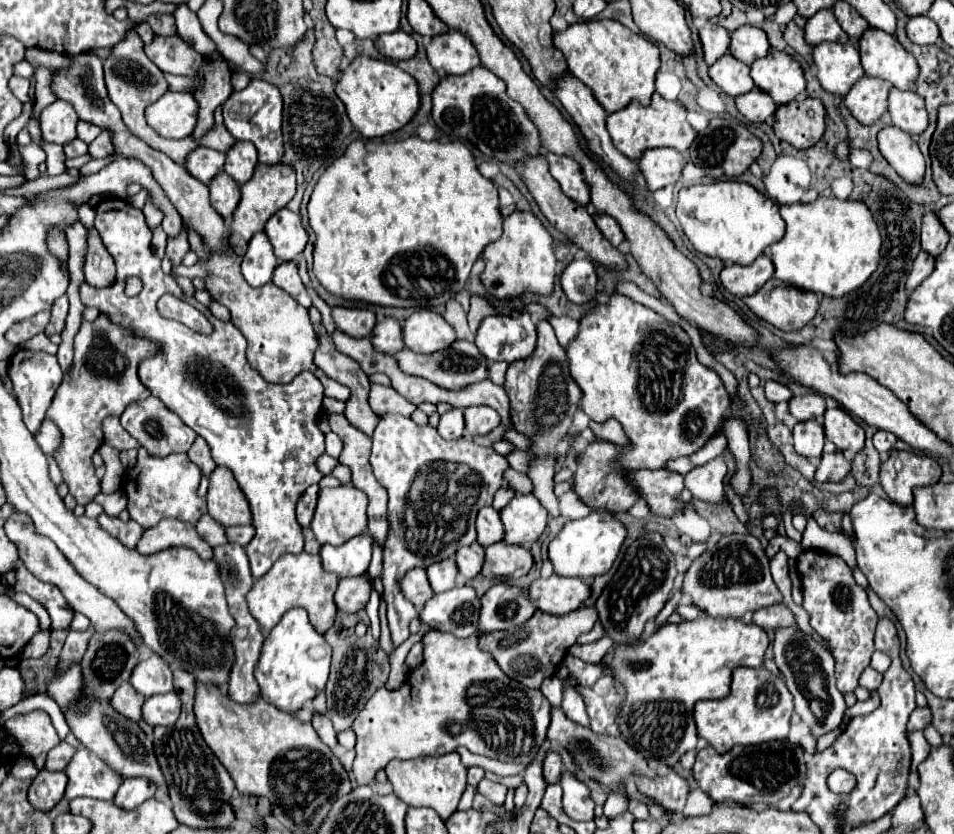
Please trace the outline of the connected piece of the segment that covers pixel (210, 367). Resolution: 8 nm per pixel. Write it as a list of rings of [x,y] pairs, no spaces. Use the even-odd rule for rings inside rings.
[[[106,197],[98,203],[95,229],[116,261],[116,281],[100,289],[80,283],[80,299],[86,307],[96,307],[132,335],[160,343],[160,351],[140,361],[138,377],[154,397],[204,437],[218,465],[232,469],[252,509],[256,535],[248,543],[246,553],[252,577],[258,579],[280,555],[298,555],[304,551],[304,535],[296,521],[294,507],[298,497],[324,477],[316,467],[316,459],[324,453],[324,435],[316,425],[322,411],[324,387],[310,371],[300,373],[288,385],[264,381],[246,361],[244,335],[232,323],[218,321],[210,309],[202,307],[196,299],[184,297],[174,277],[162,273],[160,259],[150,245],[152,231],[146,227],[140,209],[132,207],[128,201]],[[128,275],[136,275],[142,281],[142,291],[134,297],[124,295],[124,279]],[[162,293],[190,301],[190,305],[210,319],[214,331],[200,335],[178,321],[162,317],[156,309],[156,301]]]

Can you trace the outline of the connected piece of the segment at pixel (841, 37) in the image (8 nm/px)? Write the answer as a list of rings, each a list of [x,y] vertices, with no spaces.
[[[832,9],[818,11],[812,19],[806,21],[804,31],[806,31],[806,41],[812,47],[822,41],[836,41],[836,43],[848,41],[848,35],[844,35],[844,29],[840,27],[840,23],[836,23]]]

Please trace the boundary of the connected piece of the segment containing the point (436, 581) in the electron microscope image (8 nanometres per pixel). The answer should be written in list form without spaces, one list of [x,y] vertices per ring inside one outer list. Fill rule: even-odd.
[[[444,559],[444,563],[434,563],[426,571],[428,571],[428,581],[434,593],[450,591],[452,587],[456,587],[458,569],[456,569],[454,559]]]

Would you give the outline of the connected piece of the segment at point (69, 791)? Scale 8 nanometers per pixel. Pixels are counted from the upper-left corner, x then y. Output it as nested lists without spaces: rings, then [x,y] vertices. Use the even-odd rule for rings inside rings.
[[[78,749],[64,773],[68,777],[64,799],[68,801],[76,797],[112,799],[122,783],[122,777],[88,749]]]

